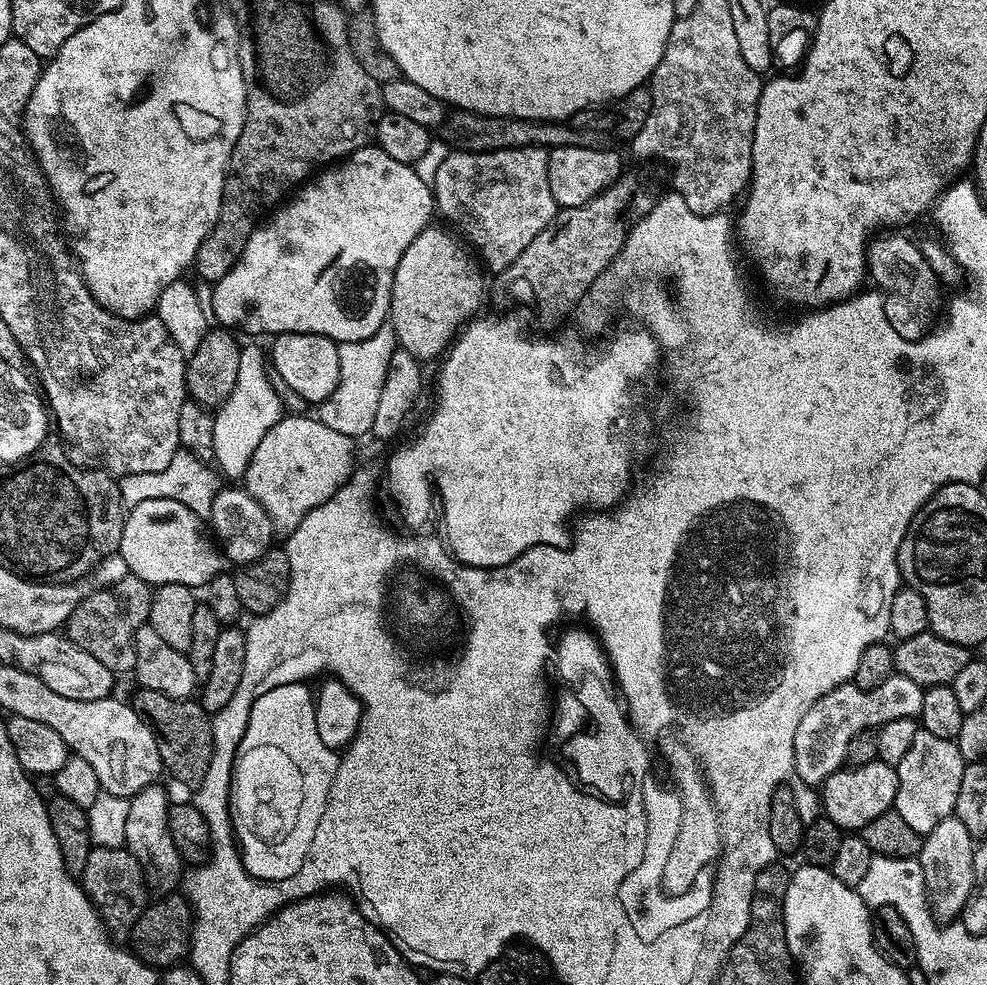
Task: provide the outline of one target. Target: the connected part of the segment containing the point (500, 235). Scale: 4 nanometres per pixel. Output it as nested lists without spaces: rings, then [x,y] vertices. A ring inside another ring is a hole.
[[[507,148],[493,152],[456,150],[445,158],[442,166],[438,166],[436,181],[430,185],[435,211],[439,215],[441,212],[453,229],[460,228],[459,235],[471,245],[485,269],[492,268],[493,273],[506,270],[506,266],[538,238],[540,231],[556,219],[558,205],[554,202],[554,194],[550,194],[548,154],[546,148]]]

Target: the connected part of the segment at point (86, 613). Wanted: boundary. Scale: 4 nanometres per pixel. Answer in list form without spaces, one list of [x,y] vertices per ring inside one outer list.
[[[138,586],[124,601],[120,601],[112,590],[89,591],[73,611],[66,623],[66,635],[69,640],[86,650],[86,654],[94,654],[102,666],[106,666],[114,674],[131,673],[136,667],[136,631],[148,624],[150,602],[153,589]]]

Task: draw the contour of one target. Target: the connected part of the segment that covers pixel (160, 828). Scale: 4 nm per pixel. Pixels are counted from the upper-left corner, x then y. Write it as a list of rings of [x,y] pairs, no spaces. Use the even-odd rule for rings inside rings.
[[[159,783],[151,784],[129,799],[130,814],[126,818],[124,847],[134,854],[134,858],[138,858],[140,871],[144,873],[145,881],[153,893],[172,894],[179,889],[176,887],[184,876],[186,861],[178,854],[174,838],[170,838],[168,821],[170,797],[160,787]]]

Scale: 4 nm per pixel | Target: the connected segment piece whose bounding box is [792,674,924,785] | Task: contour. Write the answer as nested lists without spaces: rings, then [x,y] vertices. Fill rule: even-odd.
[[[894,674],[882,682],[874,690],[862,690],[854,683],[839,684],[830,690],[806,714],[802,714],[802,722],[798,722],[798,730],[794,730],[794,772],[800,775],[804,784],[816,784],[828,779],[831,772],[837,771],[845,763],[846,746],[850,746],[850,738],[860,732],[875,730],[886,722],[894,722],[894,718],[910,718],[916,720],[922,710],[924,689],[918,682],[910,682],[910,678]]]

